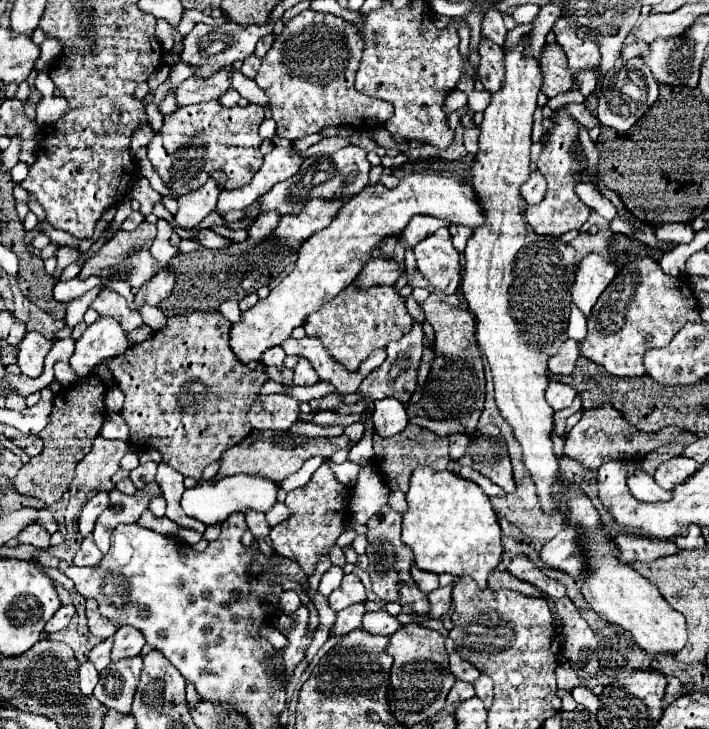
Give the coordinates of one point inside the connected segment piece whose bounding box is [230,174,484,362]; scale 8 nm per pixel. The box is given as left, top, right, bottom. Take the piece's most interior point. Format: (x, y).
(329, 260)

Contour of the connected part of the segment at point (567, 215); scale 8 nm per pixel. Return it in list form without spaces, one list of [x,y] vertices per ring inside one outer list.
[[[560,106],[554,112],[554,128],[548,132],[548,142],[544,144],[544,150],[538,158],[538,170],[542,176],[548,180],[548,192],[546,198],[540,204],[528,206],[526,208],[526,220],[536,230],[536,234],[550,234],[550,236],[560,236],[570,230],[578,230],[590,216],[590,208],[578,198],[574,192],[574,184],[578,182],[578,160],[576,160],[576,140],[578,140],[578,124],[576,120]]]

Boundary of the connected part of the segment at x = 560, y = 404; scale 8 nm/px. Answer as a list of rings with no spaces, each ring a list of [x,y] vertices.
[[[550,382],[546,388],[546,402],[552,406],[554,412],[568,408],[576,395],[577,392],[573,388],[568,388],[566,384],[560,384],[560,382]]]

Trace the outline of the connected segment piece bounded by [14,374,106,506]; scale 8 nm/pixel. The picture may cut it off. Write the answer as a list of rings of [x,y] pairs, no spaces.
[[[94,374],[80,380],[74,388],[56,394],[54,408],[50,412],[50,422],[40,432],[40,438],[44,440],[44,450],[40,456],[32,458],[30,464],[24,464],[14,478],[14,490],[18,494],[40,498],[48,506],[62,498],[62,494],[70,488],[76,464],[90,452],[96,436],[100,434],[100,428],[106,418],[104,394],[106,386]]]

